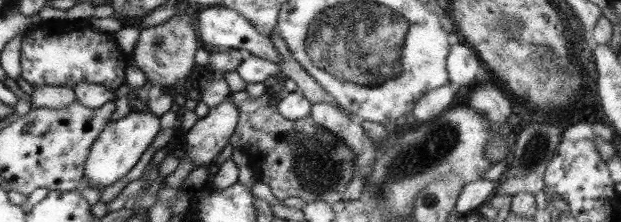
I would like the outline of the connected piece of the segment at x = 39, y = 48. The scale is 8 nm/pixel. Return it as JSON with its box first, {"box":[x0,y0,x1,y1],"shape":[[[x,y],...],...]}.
{"box":[18,25,131,91],"shape":[[[89,25],[65,35],[41,35],[41,31],[33,29],[25,32],[20,41],[18,76],[33,88],[54,85],[72,89],[73,83],[82,81],[103,85],[113,91],[125,83],[125,67],[129,60],[131,54],[121,51],[113,33],[91,31]]]}

